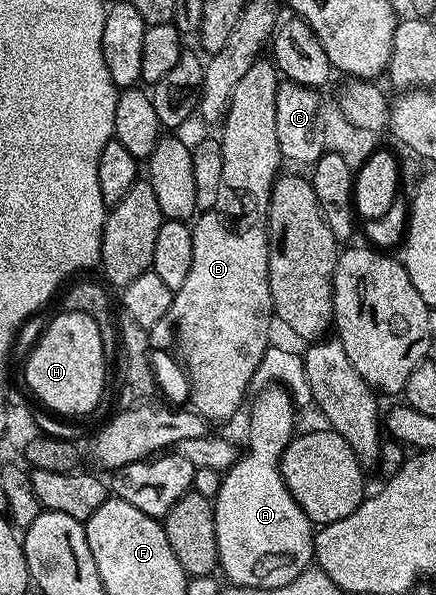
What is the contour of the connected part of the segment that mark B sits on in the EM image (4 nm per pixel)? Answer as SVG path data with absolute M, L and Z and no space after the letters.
M262 57L258 59L255 65L251 65L251 69L247 69L239 85L235 85L235 93L229 102L229 113L223 120L222 129L219 132L221 140L221 148L223 149L223 187L219 193L219 201L217 206L201 211L196 216L193 228L193 252L191 253L191 270L187 273L187 281L183 281L183 285L175 292L173 296L173 304L169 310L172 318L177 318L177 335L185 342L185 359L184 366L187 368L188 379L190 383L190 395L192 410L202 415L210 424L221 423L224 419L229 419L237 410L246 402L247 396L250 394L253 374L259 367L259 363L263 360L264 353L271 346L269 340L269 330L275 324L275 316L273 314L273 302L271 301L271 289L269 288L269 194L273 188L273 182L282 170L283 156L279 149L279 133L275 133L275 93L277 92L277 84L279 82L279 72L268 58Z

